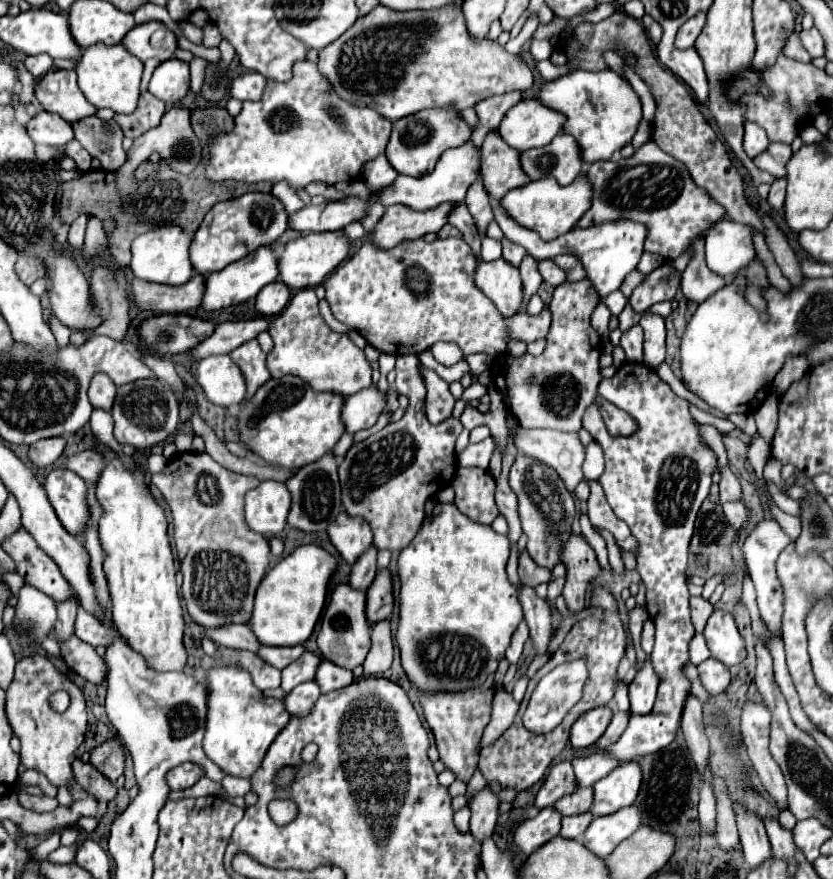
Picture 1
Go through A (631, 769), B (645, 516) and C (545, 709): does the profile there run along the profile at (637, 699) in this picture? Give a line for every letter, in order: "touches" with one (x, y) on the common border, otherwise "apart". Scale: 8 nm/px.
A: apart
B: touches (656, 690)
C: apart

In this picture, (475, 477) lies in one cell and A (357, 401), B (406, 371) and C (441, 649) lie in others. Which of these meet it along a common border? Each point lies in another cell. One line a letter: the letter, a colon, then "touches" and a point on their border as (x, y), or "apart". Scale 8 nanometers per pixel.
A: apart
B: touches (454, 474)
C: touches (469, 517)

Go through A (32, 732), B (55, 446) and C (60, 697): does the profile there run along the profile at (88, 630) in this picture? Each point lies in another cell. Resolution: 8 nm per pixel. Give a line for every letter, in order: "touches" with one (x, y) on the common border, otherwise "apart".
A: apart
B: apart
C: apart

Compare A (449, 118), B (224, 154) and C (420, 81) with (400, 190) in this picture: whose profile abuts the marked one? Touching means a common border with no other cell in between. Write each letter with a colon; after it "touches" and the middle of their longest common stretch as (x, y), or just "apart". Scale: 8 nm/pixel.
A: touches (435, 163)
B: touches (346, 181)
C: apart

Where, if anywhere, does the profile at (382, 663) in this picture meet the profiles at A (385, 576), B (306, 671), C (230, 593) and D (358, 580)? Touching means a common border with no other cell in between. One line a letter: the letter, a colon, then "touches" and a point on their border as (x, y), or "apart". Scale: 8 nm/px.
A: touches (380, 620)
B: apart
C: apart
D: apart

